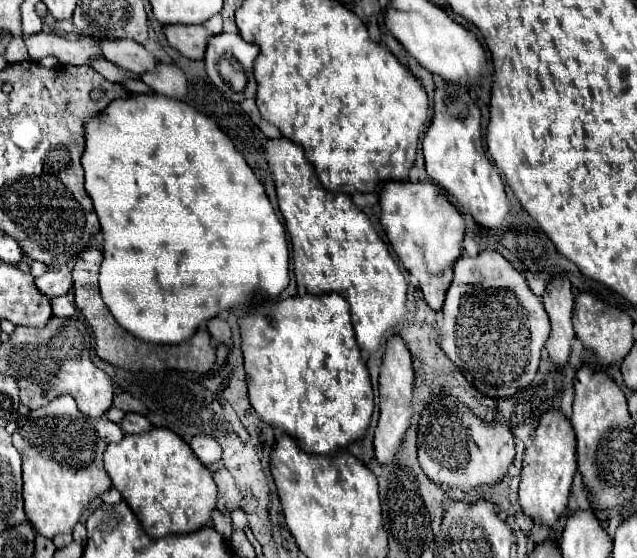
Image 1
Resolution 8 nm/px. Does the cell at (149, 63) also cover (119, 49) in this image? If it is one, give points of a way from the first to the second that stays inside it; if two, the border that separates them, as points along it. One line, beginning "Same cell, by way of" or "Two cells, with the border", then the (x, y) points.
Same cell, by way of (140, 60)

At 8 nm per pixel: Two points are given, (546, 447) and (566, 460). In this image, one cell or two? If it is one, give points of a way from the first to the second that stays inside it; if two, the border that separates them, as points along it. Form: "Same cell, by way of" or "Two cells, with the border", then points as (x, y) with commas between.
Same cell, by way of (568, 454)

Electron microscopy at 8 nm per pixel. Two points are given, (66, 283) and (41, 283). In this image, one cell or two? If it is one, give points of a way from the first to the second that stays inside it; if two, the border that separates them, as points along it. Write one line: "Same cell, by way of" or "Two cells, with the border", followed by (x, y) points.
Same cell, by way of (44, 281)

